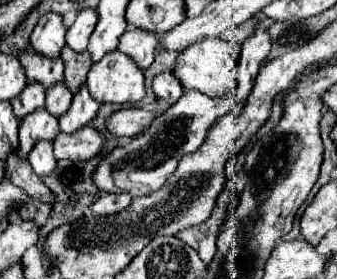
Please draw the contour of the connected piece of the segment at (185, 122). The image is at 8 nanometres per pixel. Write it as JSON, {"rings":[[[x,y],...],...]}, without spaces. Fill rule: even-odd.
{"rings":[[[258,26],[254,36],[250,36],[242,44],[240,64],[238,64],[238,86],[232,92],[228,92],[226,96],[214,96],[214,98],[206,96],[198,90],[184,92],[172,108],[162,112],[152,122],[148,132],[142,132],[130,144],[118,146],[116,150],[112,150],[110,154],[106,154],[100,160],[100,164],[94,172],[96,186],[100,190],[108,190],[108,192],[130,192],[132,196],[146,196],[146,194],[154,192],[156,188],[160,188],[160,184],[164,184],[166,176],[170,176],[174,172],[180,158],[194,152],[196,148],[200,148],[200,144],[206,138],[206,132],[218,122],[218,118],[222,118],[228,112],[240,114],[244,110],[244,104],[254,86],[256,74],[258,74],[262,62],[266,60],[268,52],[270,52],[270,38]]]}

